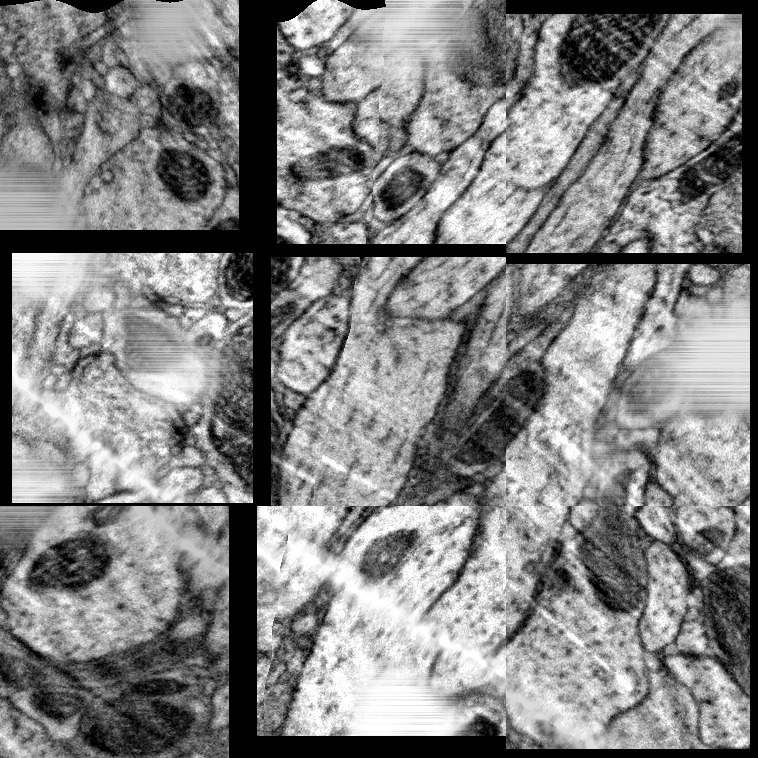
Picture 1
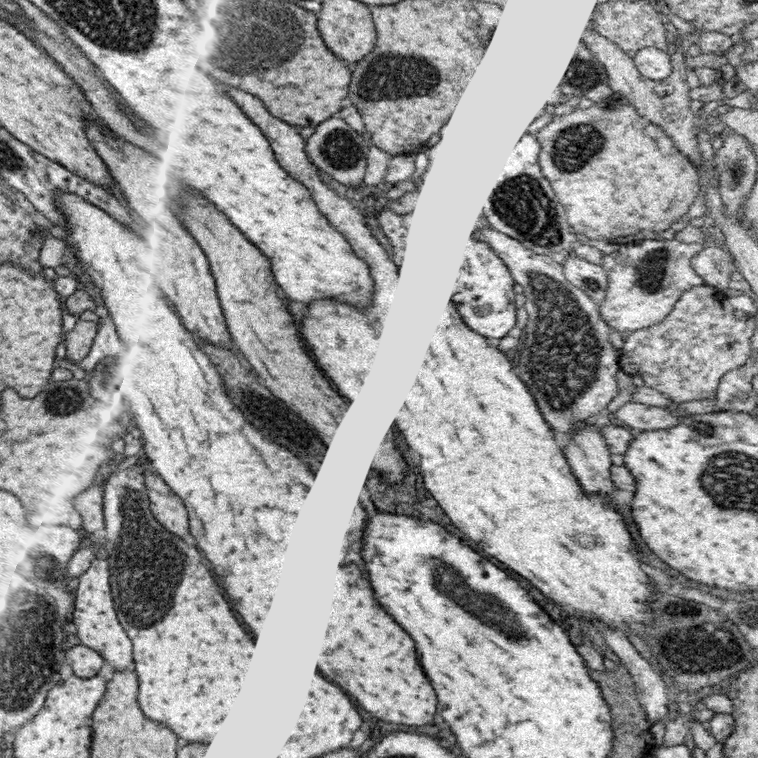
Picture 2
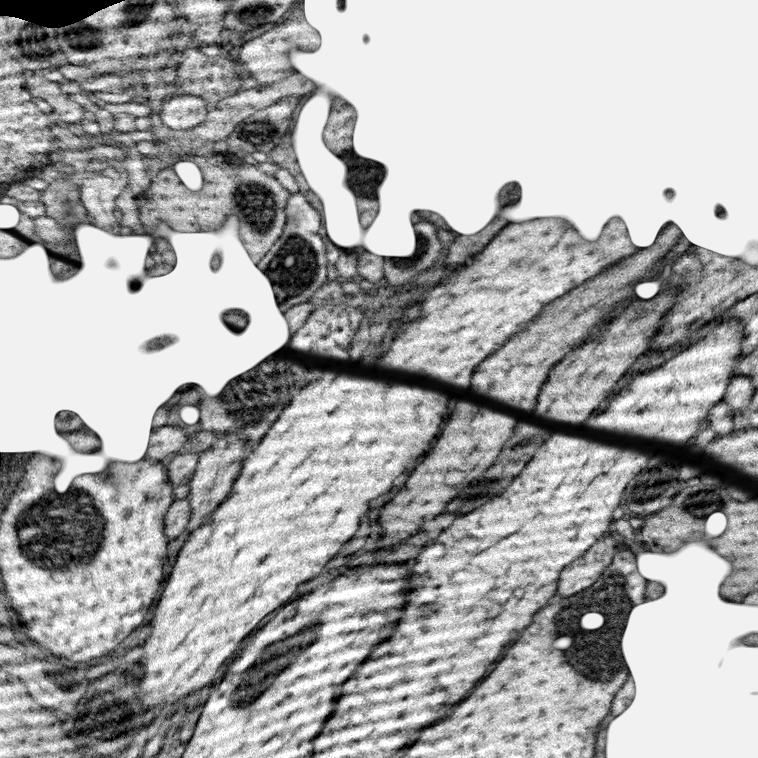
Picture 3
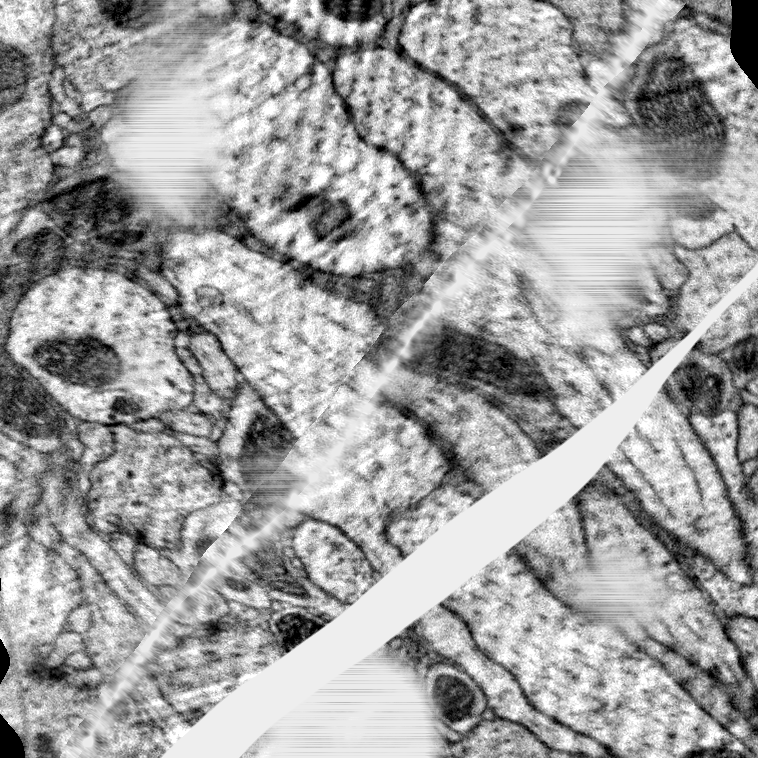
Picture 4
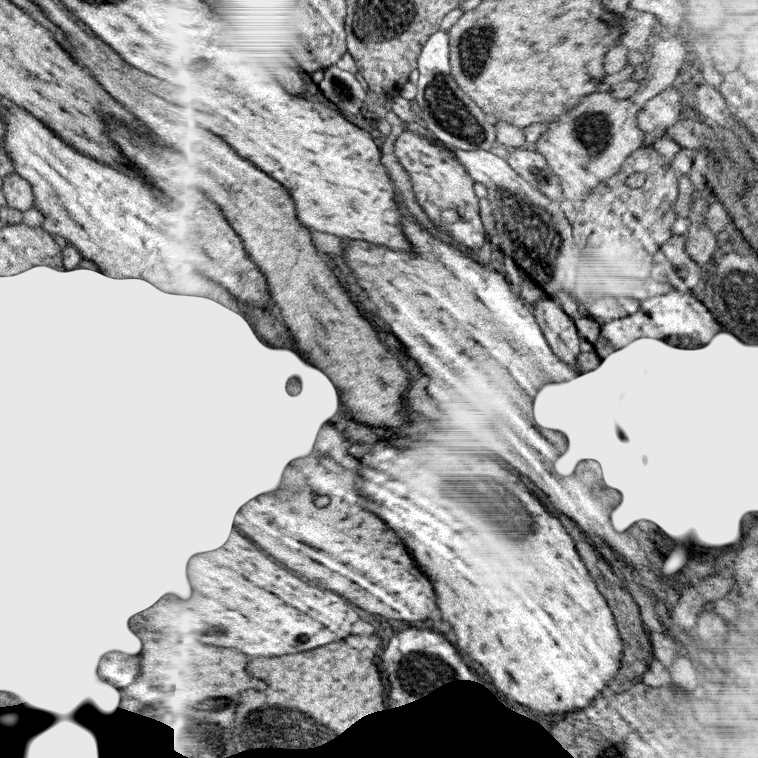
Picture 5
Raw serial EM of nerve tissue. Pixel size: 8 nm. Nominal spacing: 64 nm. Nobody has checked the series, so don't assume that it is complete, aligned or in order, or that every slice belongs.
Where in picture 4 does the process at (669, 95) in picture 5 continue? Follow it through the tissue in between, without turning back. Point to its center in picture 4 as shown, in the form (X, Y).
(153, 565)

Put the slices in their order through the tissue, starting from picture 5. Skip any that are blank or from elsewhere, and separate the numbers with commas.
5, 3, 2, 4, 1

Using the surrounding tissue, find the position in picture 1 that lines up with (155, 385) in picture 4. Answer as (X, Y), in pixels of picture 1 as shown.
(142, 532)

